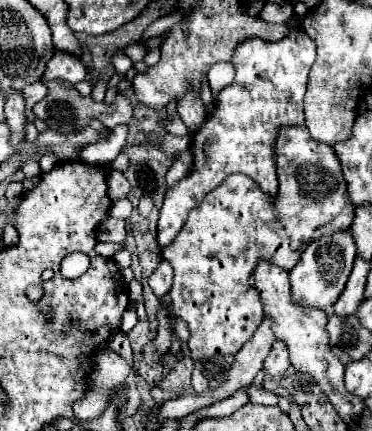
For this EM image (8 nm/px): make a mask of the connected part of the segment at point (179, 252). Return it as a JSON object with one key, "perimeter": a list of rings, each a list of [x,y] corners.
{"perimeter":[[[282,127],[280,131],[280,137],[278,137],[278,145],[276,145],[276,165],[278,165],[278,181],[280,181],[280,191],[276,197],[268,197],[264,195],[262,191],[258,191],[256,183],[252,179],[248,179],[246,175],[230,175],[220,187],[216,187],[212,193],[208,193],[204,197],[204,201],[190,211],[188,215],[188,221],[184,225],[184,229],[180,231],[180,235],[176,235],[176,239],[162,251],[162,257],[166,261],[170,261],[170,265],[174,267],[174,285],[170,289],[170,305],[172,305],[172,311],[178,319],[186,321],[188,329],[190,329],[190,341],[188,341],[188,349],[192,351],[192,359],[212,359],[216,355],[236,355],[240,351],[240,347],[254,335],[256,327],[262,323],[263,305],[261,303],[258,292],[248,283],[258,259],[266,259],[266,261],[272,261],[276,263],[278,267],[290,271],[298,259],[300,259],[300,253],[306,249],[306,245],[314,239],[318,239],[320,235],[328,235],[328,233],[336,233],[336,231],[350,231],[350,223],[354,219],[354,207],[352,207],[352,201],[348,199],[348,189],[346,189],[346,183],[344,183],[344,177],[342,177],[342,169],[340,169],[340,163],[338,163],[338,157],[334,153],[332,147],[328,145],[322,145],[322,143],[316,143],[310,135],[308,135],[308,129],[306,127],[296,127],[294,129],[296,133],[292,133],[292,127]]]}

